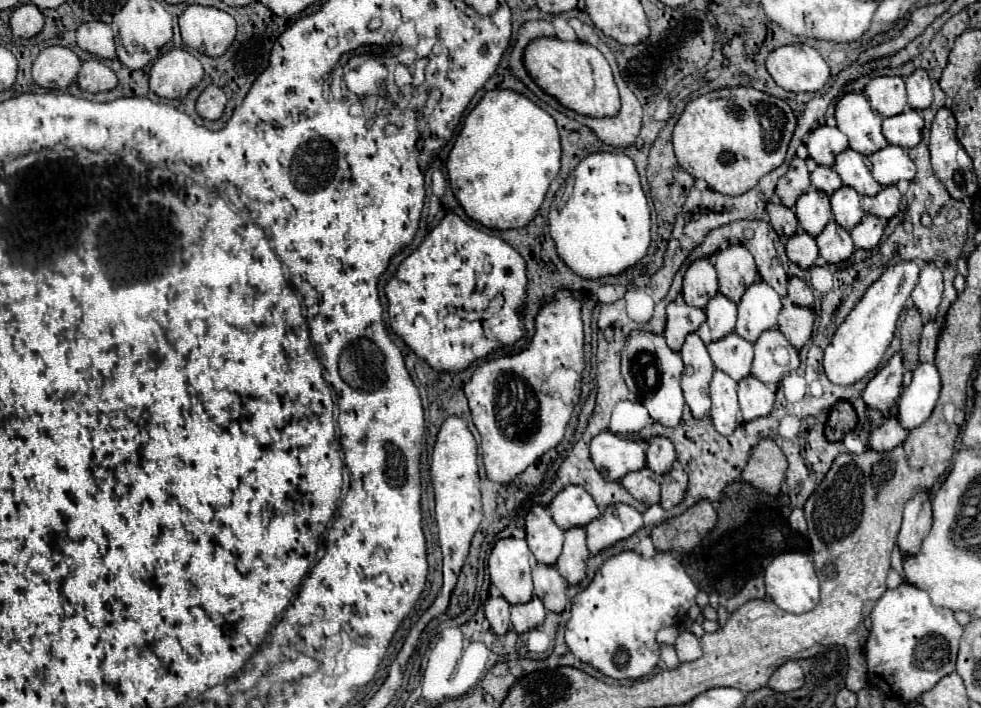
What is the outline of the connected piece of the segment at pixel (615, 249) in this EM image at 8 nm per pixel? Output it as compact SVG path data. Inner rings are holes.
M596 152L580 160L556 192L548 226L558 256L582 278L616 276L634 266L650 246L650 208L634 162L612 152Z

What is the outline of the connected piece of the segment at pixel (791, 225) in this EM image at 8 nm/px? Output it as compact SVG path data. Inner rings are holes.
M768 204L766 206L766 212L770 216L770 224L772 228L778 232L778 234L784 234L784 236L792 236L798 228L798 218L794 214L792 208L786 208L784 204Z

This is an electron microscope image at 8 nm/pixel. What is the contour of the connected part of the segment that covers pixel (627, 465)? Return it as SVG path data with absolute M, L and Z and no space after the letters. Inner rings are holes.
M610 430L592 438L590 456L606 480L620 480L624 474L646 466L644 442L618 436Z

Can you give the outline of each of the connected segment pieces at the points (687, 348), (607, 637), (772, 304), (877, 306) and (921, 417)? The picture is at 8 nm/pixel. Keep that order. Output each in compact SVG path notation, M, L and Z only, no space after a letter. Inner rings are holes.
M692 332L686 336L686 342L680 350L684 360L682 372L682 392L684 400L690 406L696 418L702 418L710 412L710 396L708 396L708 382L714 372L714 364L706 352L706 344L702 338Z
M624 550L618 556L610 556L598 568L594 580L572 598L570 620L566 624L566 644L576 658L598 668L602 674L614 680L638 680L650 674L658 664L656 632L666 626L676 626L684 620L688 608L696 598L696 584L684 572L682 564L668 552L656 552L652 558L644 558L634 550Z
M756 280L746 288L738 302L738 322L734 332L750 342L756 342L764 330L776 328L776 318L782 308L780 296L764 280Z
M898 262L886 268L886 272L866 290L862 300L850 310L844 322L836 328L826 352L824 352L824 370L830 382L846 386L862 380L866 374L878 368L886 348L892 342L898 316L918 282L920 268L914 262Z
M918 364L914 368L912 382L902 390L898 400L898 422L906 430L914 430L924 424L938 400L940 380L934 364Z

